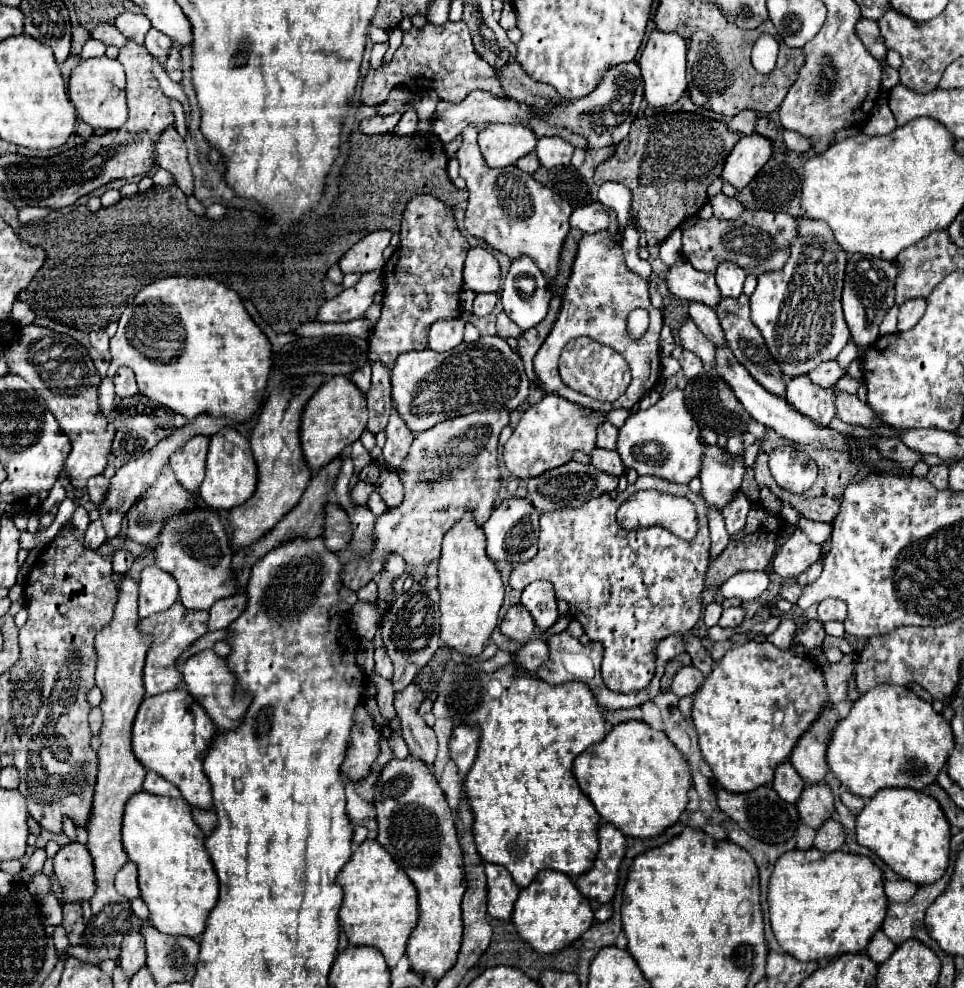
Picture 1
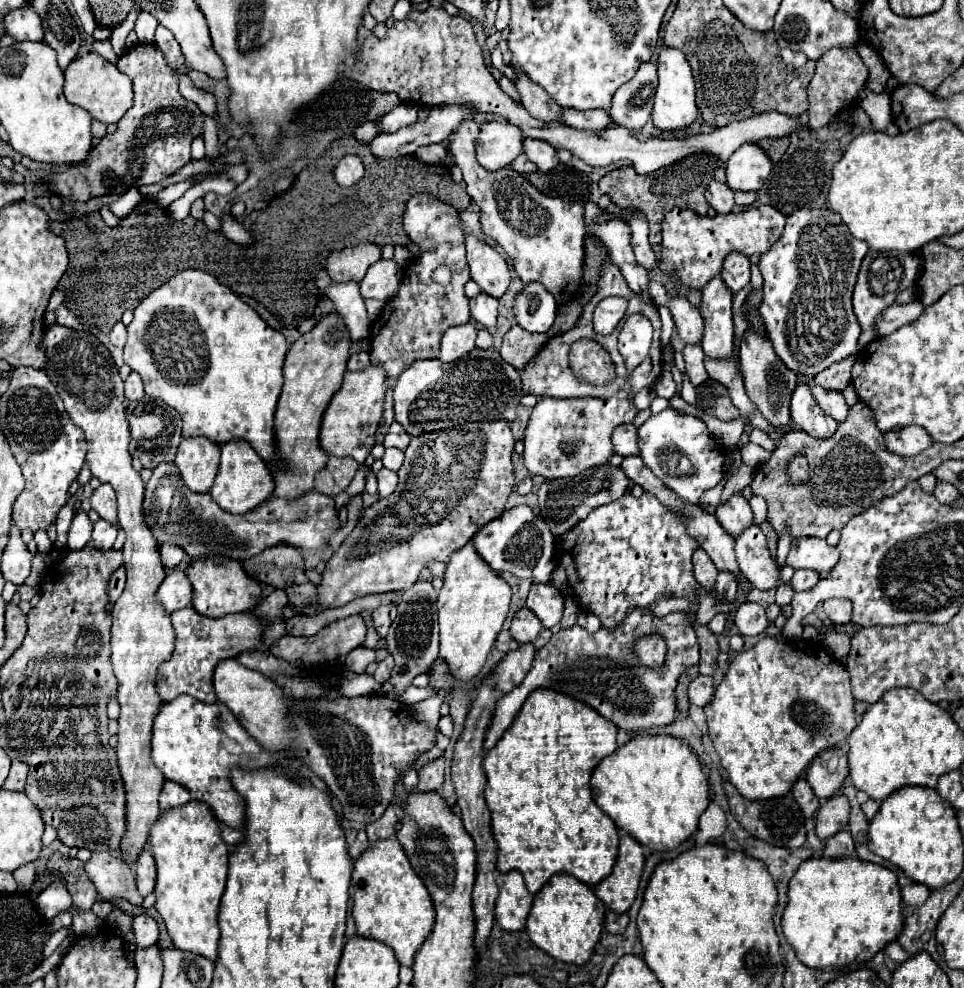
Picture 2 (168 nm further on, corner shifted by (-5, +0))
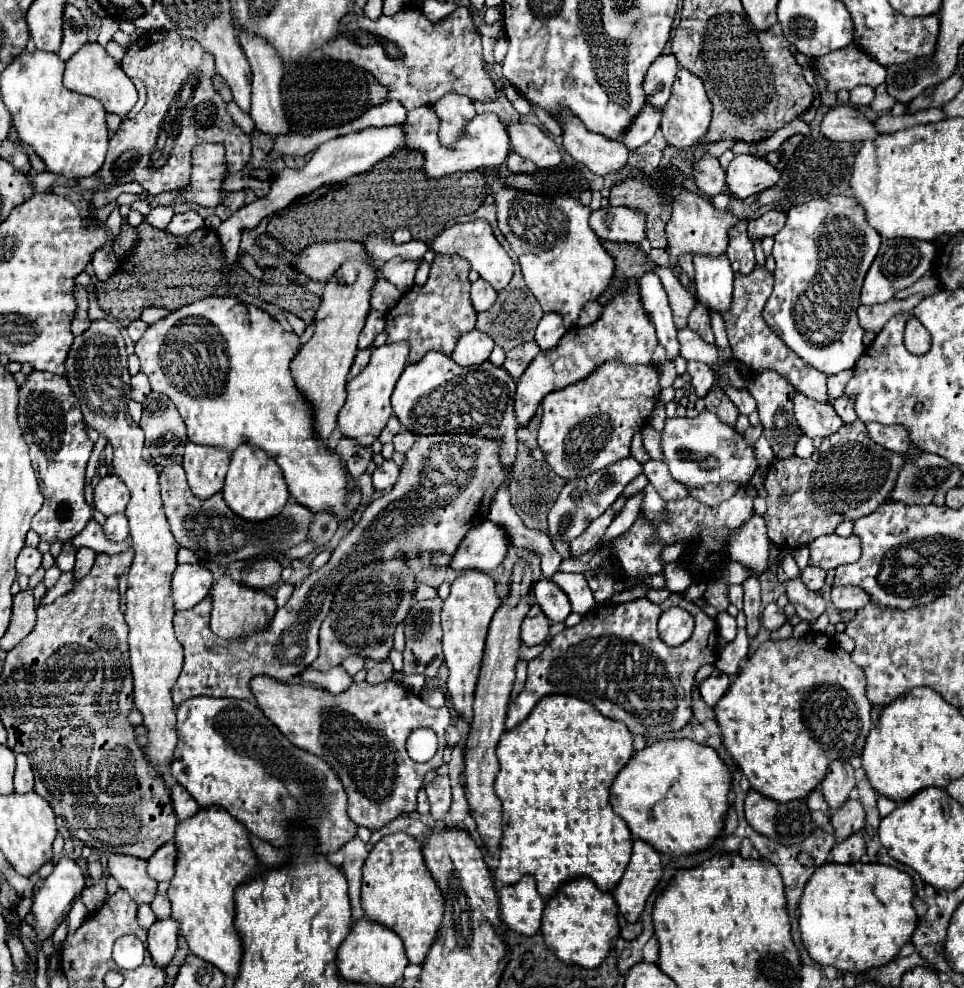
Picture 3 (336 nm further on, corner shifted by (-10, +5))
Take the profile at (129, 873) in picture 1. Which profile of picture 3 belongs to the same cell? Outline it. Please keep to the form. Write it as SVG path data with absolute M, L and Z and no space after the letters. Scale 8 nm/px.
M172 840L158 848L154 856L148 860L148 874L158 882L170 880L174 874L174 866L176 866L176 844Z

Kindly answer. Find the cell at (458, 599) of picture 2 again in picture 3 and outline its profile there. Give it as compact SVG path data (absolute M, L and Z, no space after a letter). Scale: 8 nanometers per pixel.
M468 570L458 576L450 586L450 596L444 600L442 608L442 630L444 630L444 660L448 664L448 692L454 704L458 718L464 718L468 724L472 720L472 700L474 690L480 674L482 654L484 654L484 640L488 634L490 620L498 606L502 604L500 596L496 594L494 580L478 570Z

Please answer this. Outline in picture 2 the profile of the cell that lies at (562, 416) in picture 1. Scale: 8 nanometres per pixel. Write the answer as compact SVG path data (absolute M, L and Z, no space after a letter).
M619 391L611 399L555 399L541 397L533 407L525 429L523 465L529 473L545 479L575 477L581 471L603 465L613 455L611 433L621 423L631 423L637 407L627 399L627 391Z

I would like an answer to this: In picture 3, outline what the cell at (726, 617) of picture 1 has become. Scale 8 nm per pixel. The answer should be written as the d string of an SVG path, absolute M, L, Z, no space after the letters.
M776 602L768 604L764 608L764 612L762 612L762 626L768 628L768 630L778 630L786 620L788 618L784 616L784 610Z

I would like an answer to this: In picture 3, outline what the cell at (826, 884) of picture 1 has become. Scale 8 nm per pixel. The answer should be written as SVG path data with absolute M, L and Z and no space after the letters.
M824 864L808 880L804 894L800 898L800 934L802 942L814 962L820 966L834 966L840 972L866 972L876 966L886 966L892 962L900 948L910 942L916 930L918 916L912 906L914 890L912 876L882 864Z

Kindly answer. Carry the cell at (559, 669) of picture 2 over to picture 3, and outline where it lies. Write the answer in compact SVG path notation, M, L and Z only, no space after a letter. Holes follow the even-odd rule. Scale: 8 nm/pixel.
M670 594L662 604L652 604L646 598L624 604L602 604L582 618L578 626L556 634L544 652L528 662L528 680L518 698L508 706L506 728L518 726L540 698L566 694L586 700L606 718L624 722L632 734L660 740L664 734L682 730L690 722L694 674L700 666L714 664L716 658L716 620L680 594ZM670 606L688 610L696 620L692 636L678 648L666 646L656 632L660 614Z

